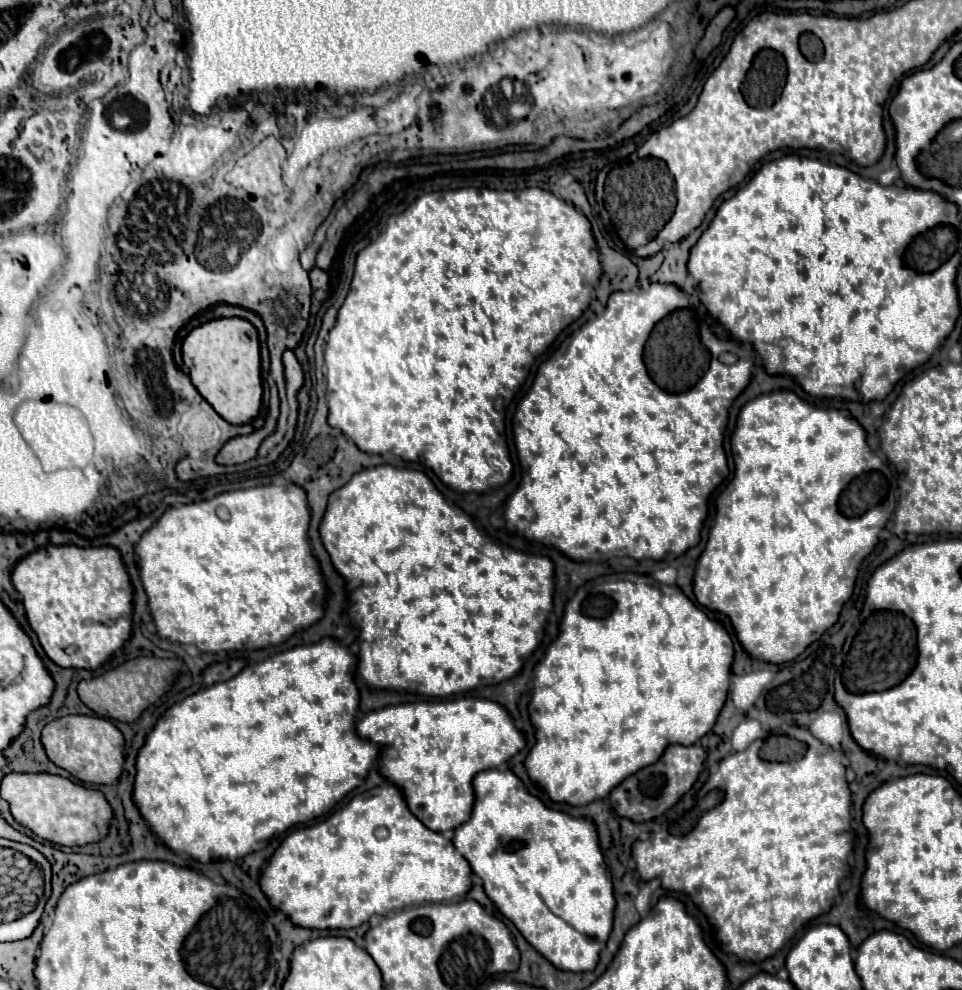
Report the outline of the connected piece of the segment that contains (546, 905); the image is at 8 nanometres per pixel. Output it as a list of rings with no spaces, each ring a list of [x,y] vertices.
[[[482,770],[476,778],[474,778],[474,792],[476,792],[476,802],[474,802],[474,810],[472,810],[472,818],[468,822],[464,822],[462,826],[456,828],[454,834],[454,844],[458,848],[458,852],[470,862],[472,872],[478,874],[484,880],[484,890],[488,894],[488,898],[498,906],[498,910],[516,924],[516,928],[524,934],[524,938],[542,954],[546,956],[556,968],[560,970],[570,970],[570,972],[586,972],[586,970],[594,970],[600,958],[602,948],[606,946],[606,940],[612,932],[612,922],[614,922],[614,908],[616,908],[616,898],[614,898],[614,890],[612,890],[612,878],[608,874],[602,850],[600,850],[600,840],[598,840],[598,830],[596,824],[590,818],[574,818],[570,814],[564,814],[560,810],[552,810],[544,804],[544,800],[540,800],[538,796],[532,796],[524,782],[510,770]]]

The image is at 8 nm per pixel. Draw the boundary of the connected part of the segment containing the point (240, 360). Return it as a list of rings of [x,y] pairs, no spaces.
[[[218,318],[208,324],[194,328],[182,344],[182,360],[188,366],[188,374],[196,390],[210,402],[210,406],[226,418],[230,424],[246,424],[258,416],[262,404],[262,382],[260,382],[260,340],[256,328],[242,318]]]

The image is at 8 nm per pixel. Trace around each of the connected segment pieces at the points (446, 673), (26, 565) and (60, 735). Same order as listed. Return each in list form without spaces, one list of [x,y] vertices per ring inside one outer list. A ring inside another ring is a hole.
[[[384,464],[384,466],[374,466],[374,468],[354,474],[346,486],[342,486],[338,492],[330,494],[328,508],[326,508],[326,514],[320,524],[320,536],[332,558],[334,568],[346,578],[348,598],[352,602],[350,618],[352,618],[354,626],[362,628],[358,676],[372,688],[410,690],[410,692],[418,692],[424,696],[448,698],[452,694],[460,694],[460,692],[466,692],[466,690],[472,690],[478,686],[498,684],[504,678],[512,678],[514,674],[518,674],[524,658],[530,656],[544,638],[546,616],[550,614],[550,610],[554,606],[552,604],[552,594],[554,594],[552,560],[546,556],[524,554],[510,546],[496,544],[490,536],[486,536],[486,532],[482,532],[474,526],[472,518],[462,508],[448,504],[424,472],[408,470],[408,468],[394,468],[390,464]]]
[[[44,546],[22,558],[14,572],[12,584],[24,598],[24,610],[30,626],[40,638],[48,658],[62,668],[100,668],[132,634],[132,584],[122,556],[112,546],[76,548],[76,546]]]
[[[64,716],[44,726],[42,744],[54,764],[74,774],[86,784],[114,784],[122,774],[124,736],[106,718],[98,716]]]

